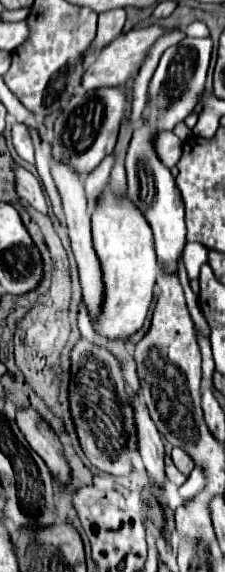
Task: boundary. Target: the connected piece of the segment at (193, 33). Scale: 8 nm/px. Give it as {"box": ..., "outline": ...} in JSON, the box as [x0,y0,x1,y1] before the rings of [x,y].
{"box":[180,21,208,37],"outline":[[[194,21],[194,23],[186,25],[186,27],[180,27],[180,31],[182,31],[186,37],[208,37],[208,27],[206,27],[206,23],[202,23],[202,21]]]}

